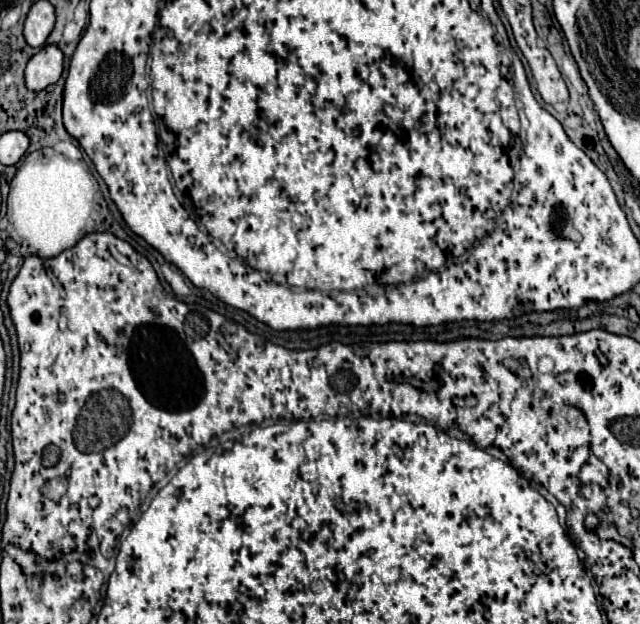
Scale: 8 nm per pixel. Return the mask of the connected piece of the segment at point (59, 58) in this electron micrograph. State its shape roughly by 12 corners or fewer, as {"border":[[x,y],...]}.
{"border":[[45,46],[25,68],[25,84],[41,92],[63,74],[63,52]]}

